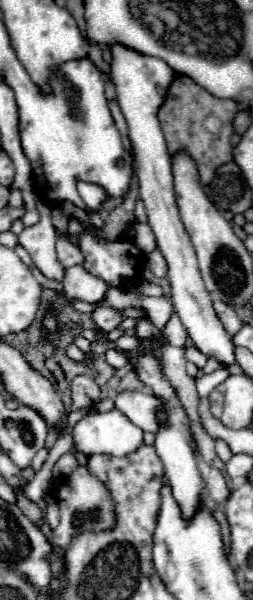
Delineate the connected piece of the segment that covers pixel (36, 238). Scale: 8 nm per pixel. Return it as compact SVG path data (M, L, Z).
M42 198L36 200L36 206L40 212L40 222L30 226L30 228L24 228L18 234L20 246L24 246L28 250L34 264L40 268L40 272L46 278L62 280L66 268L62 266L62 262L58 260L56 250L54 250L56 234L54 234L54 226L50 220L50 206Z

